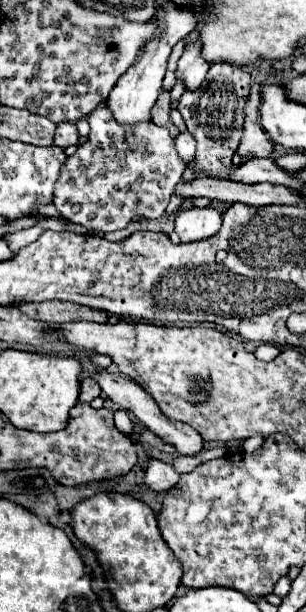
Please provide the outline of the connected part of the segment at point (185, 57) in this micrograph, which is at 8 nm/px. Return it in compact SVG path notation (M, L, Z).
M199 41L187 43L187 47L185 47L185 51L183 51L181 59L179 59L177 71L183 73L185 87L189 91L193 91L193 89L197 89L201 85L201 81L205 79L209 67L211 67L211 63L203 61L203 55L199 53Z

